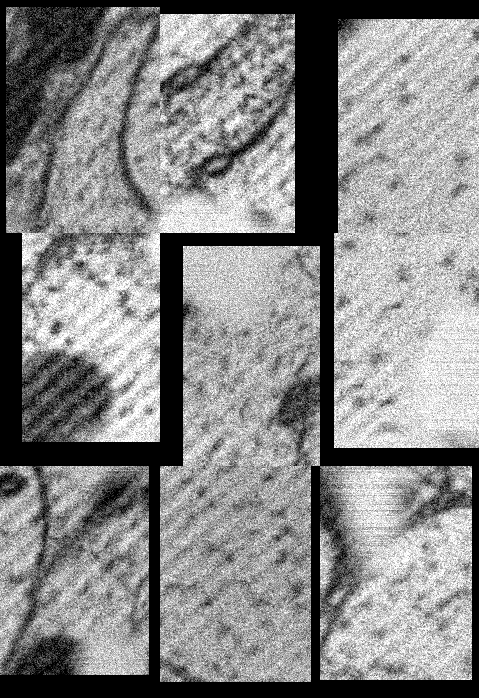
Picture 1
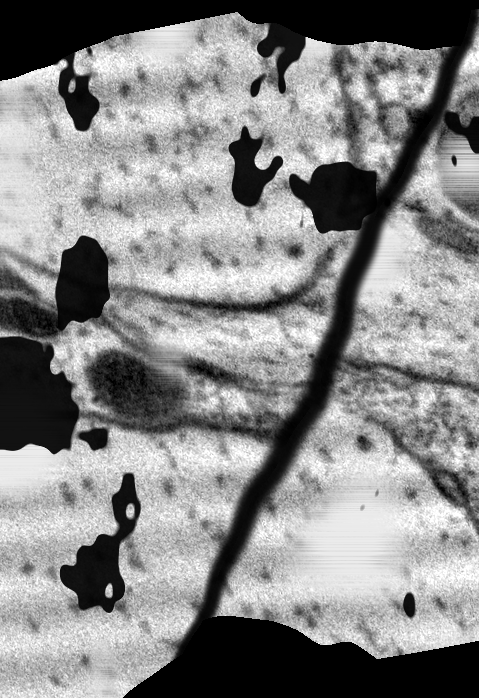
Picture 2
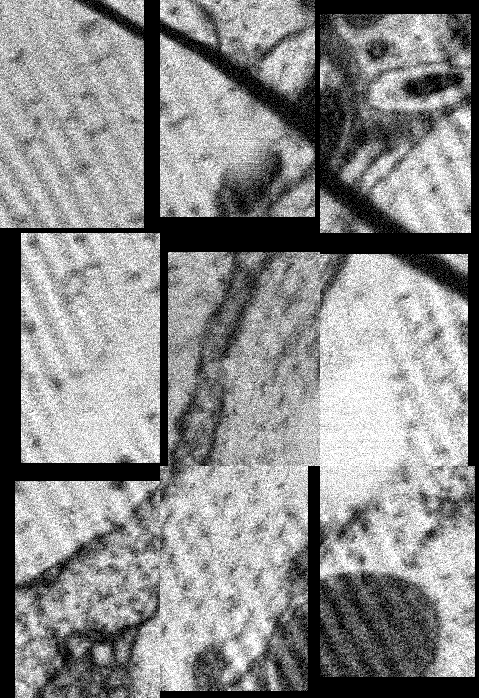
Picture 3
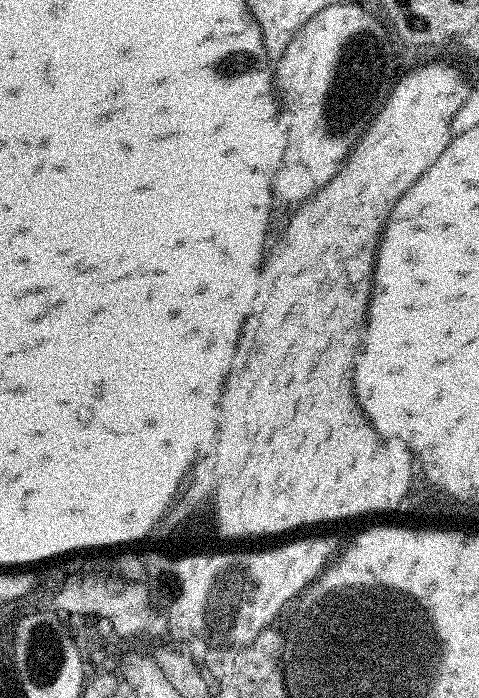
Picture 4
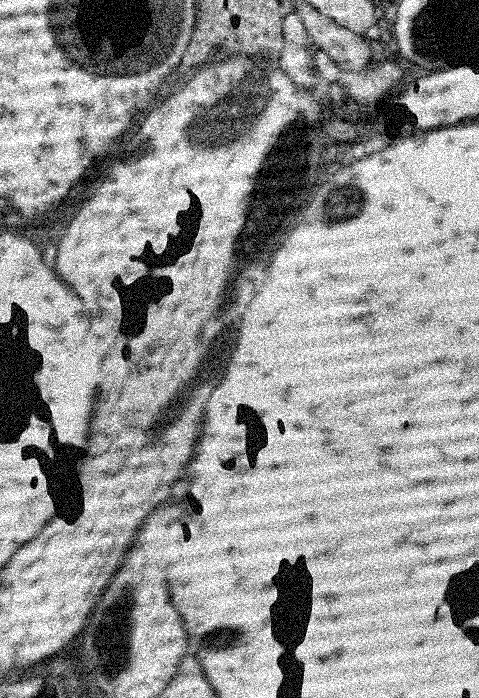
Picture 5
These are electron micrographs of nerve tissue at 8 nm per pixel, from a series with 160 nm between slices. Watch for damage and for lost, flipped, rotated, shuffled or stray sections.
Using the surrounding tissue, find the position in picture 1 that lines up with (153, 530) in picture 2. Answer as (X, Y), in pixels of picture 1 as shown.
(429, 230)

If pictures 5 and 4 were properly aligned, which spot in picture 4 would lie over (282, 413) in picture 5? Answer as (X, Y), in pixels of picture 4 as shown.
(196, 293)

